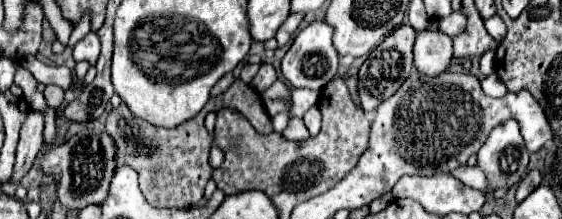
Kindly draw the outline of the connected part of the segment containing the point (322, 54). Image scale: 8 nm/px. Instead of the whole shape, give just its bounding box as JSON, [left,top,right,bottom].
[281,20,337,90]

